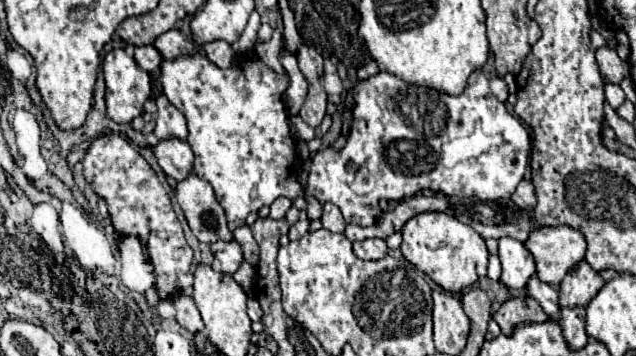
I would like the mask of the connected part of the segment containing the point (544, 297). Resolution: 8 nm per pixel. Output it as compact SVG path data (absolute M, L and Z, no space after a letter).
M532 276L532 278L528 280L528 284L526 284L526 294L524 294L524 296L526 296L526 298L534 298L534 300L542 306L542 310L544 310L548 316L552 316L552 318L556 318L556 316L560 314L558 292L556 292L550 284L540 282L538 276Z

